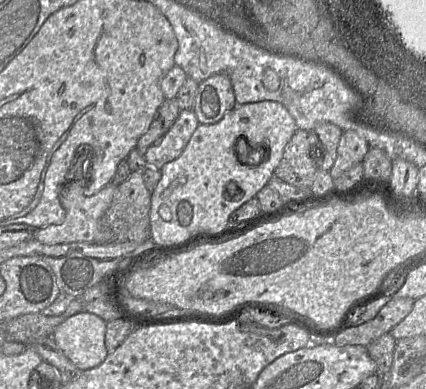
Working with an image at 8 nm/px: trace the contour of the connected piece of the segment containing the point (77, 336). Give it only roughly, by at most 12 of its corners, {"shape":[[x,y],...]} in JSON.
{"shape":[[81,311],[53,338],[79,371],[108,355],[106,324]]}

